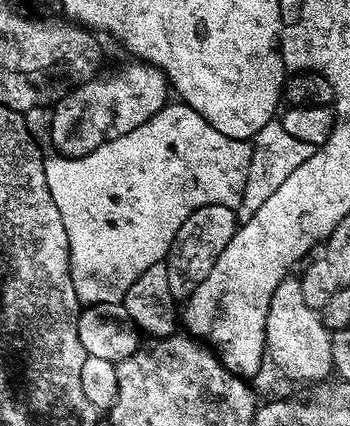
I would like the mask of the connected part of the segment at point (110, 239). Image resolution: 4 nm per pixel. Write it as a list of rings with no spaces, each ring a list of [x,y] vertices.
[[[166,103],[160,112],[154,113],[148,121],[142,123],[137,129],[105,142],[104,145],[98,146],[96,150],[84,157],[52,154],[45,159],[46,186],[50,186],[50,198],[54,198],[54,206],[58,206],[58,214],[62,214],[62,226],[66,226],[66,234],[68,235],[70,274],[74,282],[74,290],[80,295],[81,301],[85,305],[123,301],[124,295],[134,285],[134,282],[137,282],[138,278],[141,278],[150,266],[167,257],[182,222],[186,222],[186,218],[190,218],[190,214],[194,214],[194,210],[207,204],[221,204],[235,210],[242,202],[243,191],[246,190],[247,174],[250,172],[252,144],[247,139],[227,136],[214,130],[214,126],[210,126],[210,122],[206,122],[206,118],[199,116],[188,104],[175,103]]]

